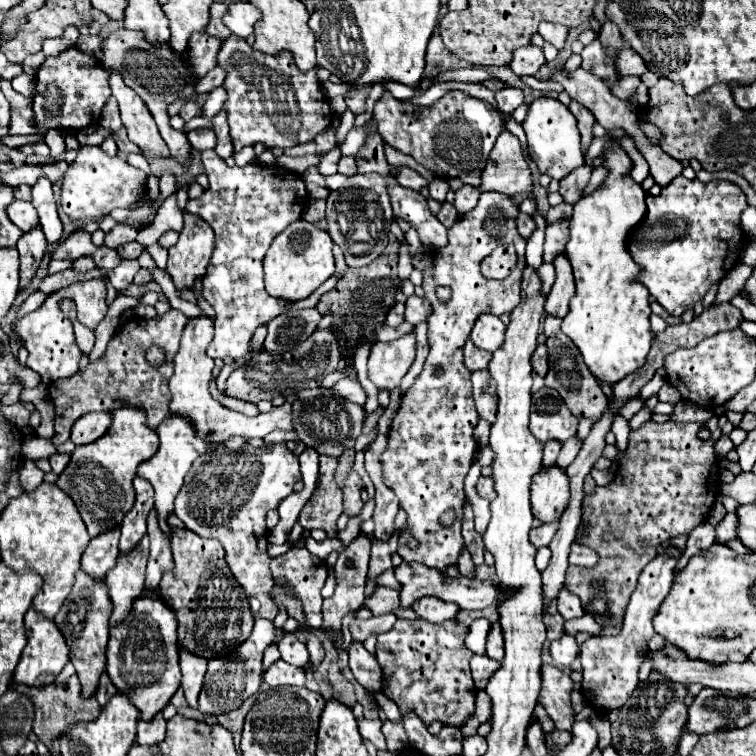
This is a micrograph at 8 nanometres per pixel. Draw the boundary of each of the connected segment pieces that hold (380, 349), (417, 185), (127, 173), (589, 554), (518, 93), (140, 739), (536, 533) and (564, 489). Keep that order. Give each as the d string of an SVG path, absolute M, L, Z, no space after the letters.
M415 332L393 342L375 342L369 354L369 380L377 388L393 390L401 384L409 366L415 360Z
M397 166L397 182L405 188L413 188L413 190L421 190L423 186L427 186L427 180L423 180L421 174L417 174L415 170L407 168L407 166Z
M81 146L61 182L61 208L71 220L101 220L113 208L131 208L147 194L147 174L119 156L107 156L99 146Z
M574 542L571 546L569 564L583 567L593 567L599 560L599 556L592 549Z
M505 86L505 88L497 90L495 98L497 98L499 110L505 112L505 114L511 114L517 106L521 106L525 102L523 90L521 88L511 88L511 86Z
M159 712L153 720L145 722L145 720L139 720L137 722L137 744L143 744L143 746L153 746L153 744L159 744L165 736L165 718L163 714Z
M555 522L555 524L541 524L541 526L533 528L531 530L531 542L533 542L533 546L535 548L547 546L551 542L551 538L555 536L557 528L559 528L559 522Z
M553 464L551 468L541 468L531 484L531 506L535 518L541 522L559 520L569 504L569 480L565 468Z

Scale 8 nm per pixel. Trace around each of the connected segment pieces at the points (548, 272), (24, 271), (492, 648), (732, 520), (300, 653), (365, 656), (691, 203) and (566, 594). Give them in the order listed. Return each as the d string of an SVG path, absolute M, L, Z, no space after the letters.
M543 264L539 270L539 278L541 278L541 292L543 296L551 290L551 284L555 280L555 270L553 270L553 264Z
M39 226L31 228L31 232L25 232L19 238L19 258L21 258L21 288L25 288L39 268L41 256L47 252L47 240L43 236L43 230Z
M499 624L491 626L491 632L487 636L487 652L485 652L485 656L489 656L491 660L497 660L497 662L503 660L503 636L501 636Z
M727 512L723 520L715 526L717 532L717 542L729 542L737 538L737 528L739 528L739 516L737 512Z
M287 634L279 642L279 652L281 652L281 658L291 662L293 666L305 666L309 660L309 652L307 652L305 644L299 642L295 634Z
M351 642L349 648L349 668L359 684L367 690L381 690L381 668L373 654L369 654L361 642Z
M677 176L661 190L659 196L647 194L647 214L639 226L629 236L629 252L637 264L645 268L641 282L647 286L651 296L675 318L691 310L695 302L703 300L709 288L739 264L741 252L745 248L745 234L741 232L739 220L741 212L747 208L747 196L743 190L729 180L713 180L701 184L697 178L687 180Z
M563 588L563 592L559 592L559 606L557 608L565 620L573 620L573 618L579 618L585 614L581 600L573 592L569 592L567 588Z

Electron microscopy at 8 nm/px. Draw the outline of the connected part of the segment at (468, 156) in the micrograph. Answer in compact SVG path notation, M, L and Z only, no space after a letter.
M385 90L373 108L373 116L381 138L389 146L413 156L421 166L441 178L465 176L465 184L471 186L481 184L479 176L497 136L501 134L501 118L495 108L461 90L447 92L433 106L415 106L393 98L391 92Z

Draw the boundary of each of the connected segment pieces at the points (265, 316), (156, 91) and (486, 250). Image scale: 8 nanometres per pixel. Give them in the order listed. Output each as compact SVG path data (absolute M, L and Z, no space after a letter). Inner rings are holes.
M203 150L201 160L209 176L209 188L203 196L189 200L187 210L201 216L215 230L215 252L203 278L203 296L215 310L215 338L207 348L211 358L243 358L251 354L251 340L261 324L287 312L289 300L279 300L265 290L263 256L273 238L293 220L303 216L307 192L295 176L285 178L279 170L261 164L227 166L215 150Z
M117 30L113 34L109 34L103 40L103 52L105 52L105 68L113 68L119 70L121 76L125 78L125 84L129 88L133 88L141 100L145 102L145 106L149 108L151 116L157 122L157 128L161 132L161 138L167 142L171 156L177 158L179 162L187 162L189 160L189 142L187 136L175 128L169 126L169 114L167 114L167 106L171 102L175 102L185 84L191 80L201 80L211 68L217 66L217 52L219 52L221 40L213 38L205 32L193 32L189 38L189 46L185 50L185 54L177 54L171 50L169 42L165 44L151 44L143 32L135 32L135 30Z
M483 192L477 206L463 216L459 216L453 226L449 228L449 242L443 248L437 248L431 260L431 268L423 270L423 290L425 298L431 302L431 316L427 318L429 322L429 356L425 360L423 372L417 376L413 386L405 392L401 406L393 418L393 426L389 432L389 444L387 450L381 454L381 464L383 464L383 480L385 484L397 494L399 506L407 512L407 530L399 536L399 554L403 560L415 560L421 562L429 568L445 570L449 564L457 562L457 556L463 546L463 536L461 536L461 512L465 504L465 492L463 492L463 480L471 468L473 454L477 450L477 442L473 440L473 428L479 420L479 414L475 410L475 402L471 396L471 372L463 364L463 346L465 340L469 338L469 332L477 320L479 314L491 312L491 314L509 314L521 300L521 274L525 268L525 240L517 232L517 214L519 214L519 204L511 196L503 196L501 192ZM499 244L513 244L517 250L517 266L515 270L505 278L505 280L491 280L481 274L481 260L489 256ZM437 286L449 286L453 290L453 296L449 302L439 302L435 300L435 288ZM435 366L441 366L443 372L435 376ZM453 510L455 512L455 522L451 526L441 524L441 516ZM417 538L419 546L409 548L407 540Z

